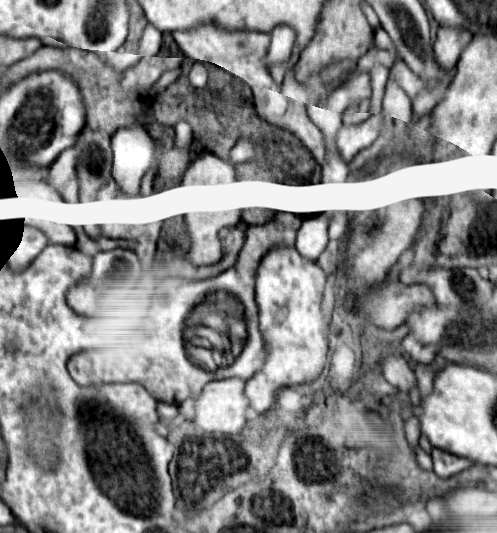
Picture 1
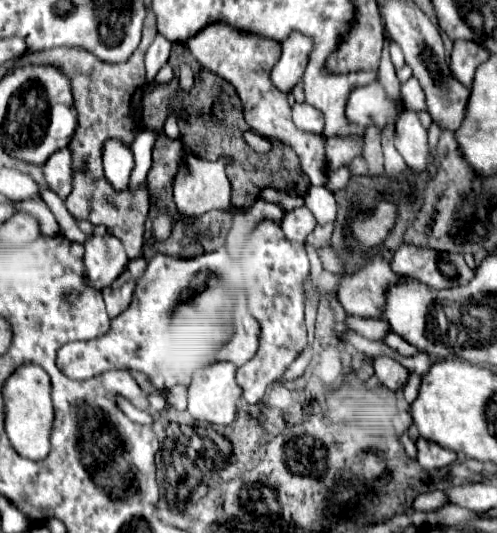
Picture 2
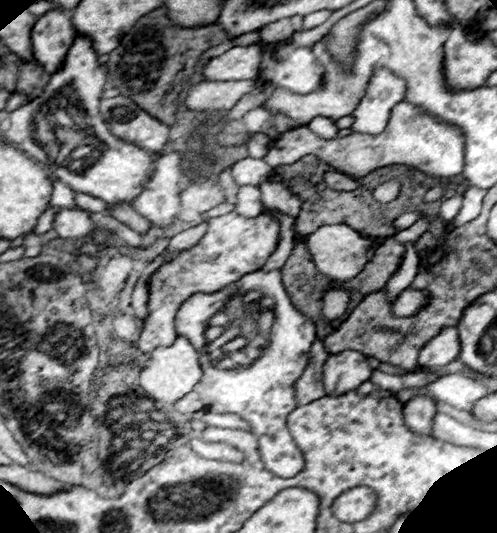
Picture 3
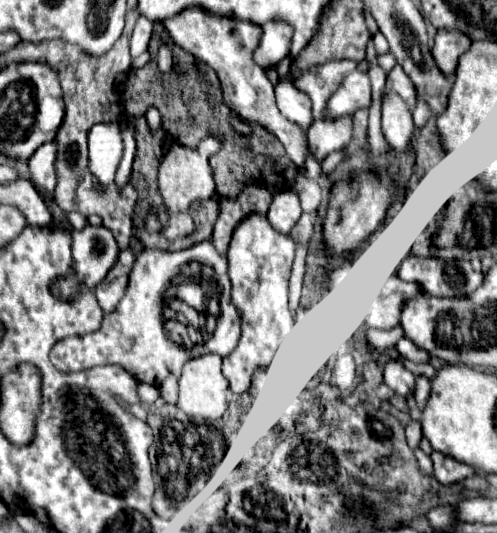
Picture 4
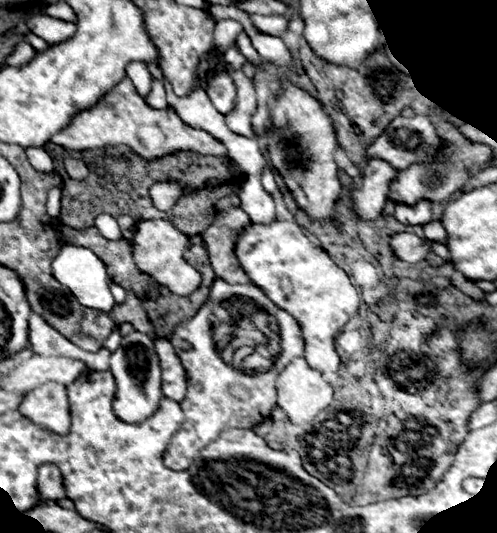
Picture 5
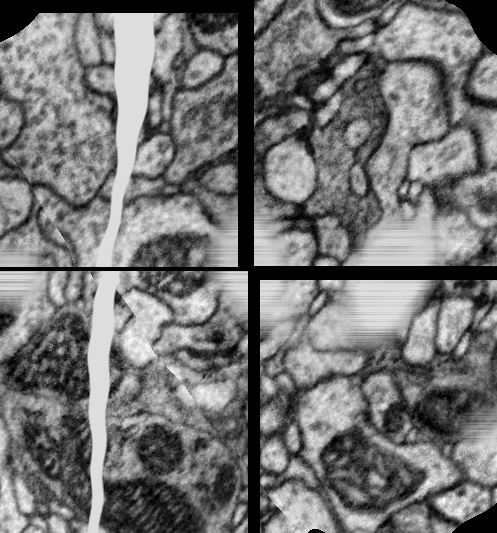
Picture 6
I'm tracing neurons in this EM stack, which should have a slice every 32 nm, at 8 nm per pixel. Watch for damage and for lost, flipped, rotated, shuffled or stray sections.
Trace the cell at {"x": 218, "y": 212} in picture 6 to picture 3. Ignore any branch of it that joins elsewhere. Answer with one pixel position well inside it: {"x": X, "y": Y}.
{"x": 301, "y": 280}

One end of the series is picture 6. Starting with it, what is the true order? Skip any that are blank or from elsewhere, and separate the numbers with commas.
6, 3, 2, 4, 1, 5

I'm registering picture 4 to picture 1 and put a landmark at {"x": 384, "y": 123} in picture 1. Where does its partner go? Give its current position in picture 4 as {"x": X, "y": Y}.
{"x": 359, "y": 122}

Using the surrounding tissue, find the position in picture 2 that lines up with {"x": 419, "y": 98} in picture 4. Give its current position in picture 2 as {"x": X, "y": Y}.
{"x": 434, "y": 111}

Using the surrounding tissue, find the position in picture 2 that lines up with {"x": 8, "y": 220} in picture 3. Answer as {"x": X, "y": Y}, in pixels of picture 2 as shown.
{"x": 437, "y": 422}

